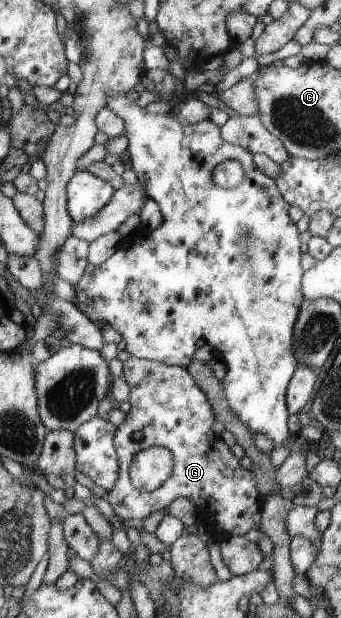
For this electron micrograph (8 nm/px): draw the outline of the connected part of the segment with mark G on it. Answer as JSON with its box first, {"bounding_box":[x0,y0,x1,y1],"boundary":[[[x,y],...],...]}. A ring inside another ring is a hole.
{"bounding_box":[105,356,262,542],"boundary":[[[131,356],[123,362],[123,377],[130,387],[128,401],[131,408],[126,413],[125,421],[116,427],[113,436],[120,470],[113,489],[105,496],[117,519],[125,524],[139,525],[151,513],[167,509],[178,497],[187,497],[197,510],[199,524],[206,526],[213,540],[220,542],[233,536],[243,537],[251,529],[260,529],[262,497],[253,468],[244,469],[230,450],[221,446],[219,436],[211,430],[216,419],[213,408],[186,368]],[[151,446],[159,446],[171,451],[174,466],[170,480],[163,482],[152,492],[142,492],[132,486],[129,466],[137,453]]]}

